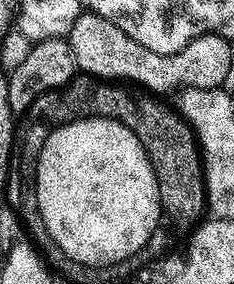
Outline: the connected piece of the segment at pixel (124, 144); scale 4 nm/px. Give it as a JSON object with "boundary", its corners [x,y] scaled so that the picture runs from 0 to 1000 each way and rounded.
{"boundary":[[[355,415],[222,454],[154,570],[154,701],[197,817],[299,915],[393,937],[530,919],[590,887],[688,792],[684,655],[641,563],[564,461],[491,415]]]}

